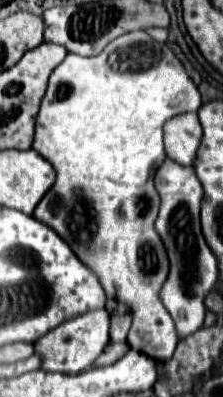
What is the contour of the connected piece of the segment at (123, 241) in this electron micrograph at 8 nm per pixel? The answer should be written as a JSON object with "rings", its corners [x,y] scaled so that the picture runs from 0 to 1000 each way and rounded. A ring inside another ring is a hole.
{"rings":[[[605,78],[525,93],[417,144],[309,134],[220,194],[220,219],[157,315],[148,375],[247,416],[256,456],[175,506],[148,542],[247,577],[345,647],[435,688],[480,748],[525,748],[525,758],[587,773],[605,788],[587,829],[641,849],[641,869],[614,879],[722,914],[776,894],[803,849],[767,793],[713,793],[713,783],[731,788],[731,773],[704,738],[758,688],[758,657],[740,647],[740,622],[686,577],[722,506],[695,476],[695,426],[749,401],[731,315],[767,295],[874,285],[892,270],[892,224],[785,134],[740,108],[677,98],[650,78]]]}

